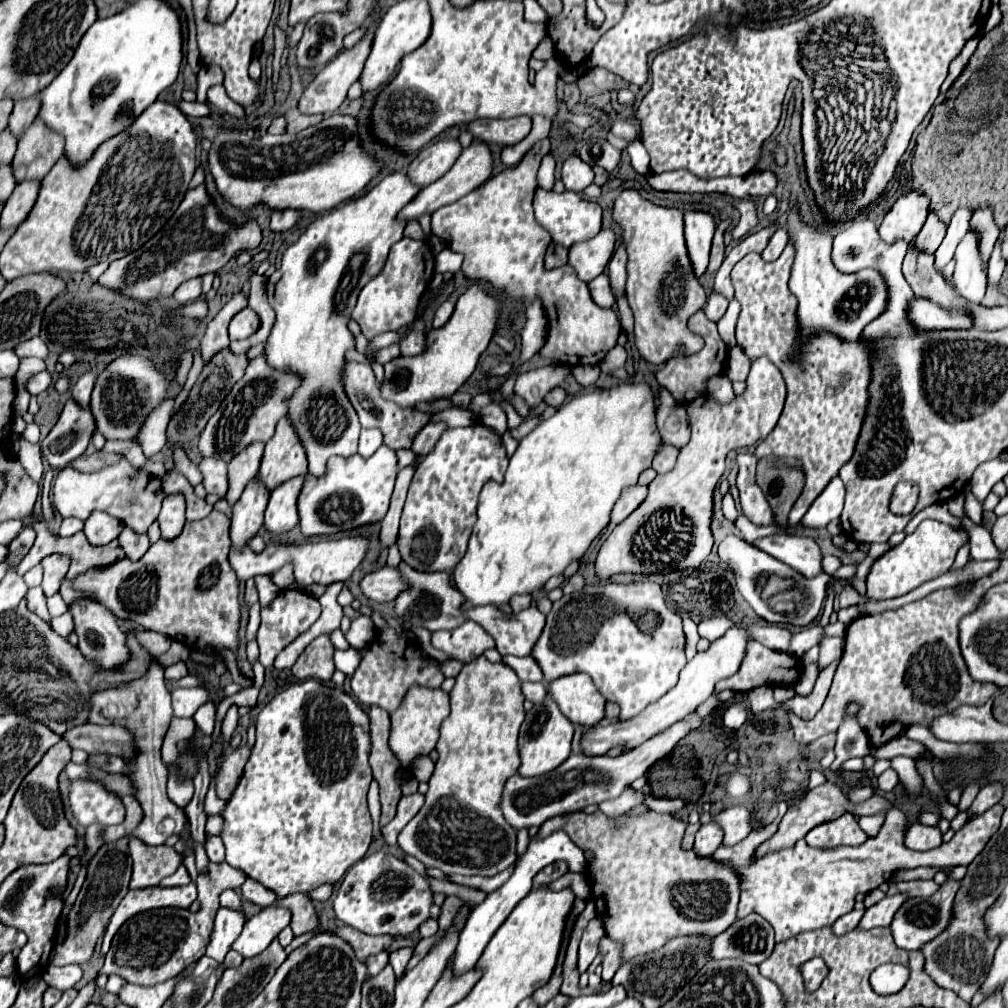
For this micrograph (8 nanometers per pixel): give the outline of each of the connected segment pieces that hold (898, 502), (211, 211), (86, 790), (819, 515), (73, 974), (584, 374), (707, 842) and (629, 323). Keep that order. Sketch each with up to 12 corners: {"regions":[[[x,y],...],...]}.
{"regions":[[[911,481],[899,483],[889,509],[909,515],[919,499],[919,487]],[[199,185],[141,249],[99,277],[137,301],[171,297],[253,251]],[[73,781],[69,801],[85,827],[125,819],[119,797],[97,781]],[[839,477],[813,501],[807,527],[827,527],[841,515],[845,487]],[[79,965],[48,966],[48,986],[67,991],[81,979]],[[597,365],[573,369],[579,385],[589,387],[599,379]],[[715,821],[701,825],[693,849],[699,857],[715,853],[723,829]],[[625,295],[617,297],[623,331],[633,335],[633,315]]]}

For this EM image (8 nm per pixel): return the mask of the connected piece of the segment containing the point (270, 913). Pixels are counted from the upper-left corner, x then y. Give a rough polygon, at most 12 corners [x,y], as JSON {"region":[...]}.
{"region":[[269,905],[247,919],[233,949],[255,957],[291,923],[291,911]]}

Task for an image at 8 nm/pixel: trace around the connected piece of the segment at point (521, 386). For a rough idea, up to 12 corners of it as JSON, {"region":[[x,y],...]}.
{"region":[[567,367],[521,373],[515,393],[531,407],[569,375]]}

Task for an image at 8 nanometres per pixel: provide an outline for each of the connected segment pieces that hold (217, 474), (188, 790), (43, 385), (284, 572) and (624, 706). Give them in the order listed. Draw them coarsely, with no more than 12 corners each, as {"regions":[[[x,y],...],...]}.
{"regions":[[[203,459],[203,487],[207,493],[225,497],[227,463]],[[171,767],[169,799],[185,809],[193,797],[193,781],[179,781]],[[41,371],[25,383],[31,395],[43,393],[53,383],[49,371]],[[293,565],[271,574],[280,590],[287,589],[294,581]],[[653,581],[553,603],[531,651],[545,683],[587,673],[623,721],[687,663]]]}

